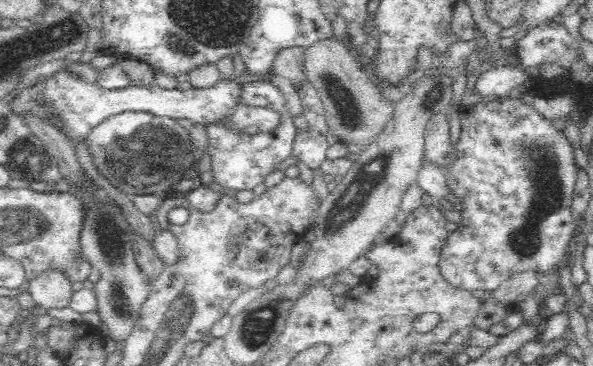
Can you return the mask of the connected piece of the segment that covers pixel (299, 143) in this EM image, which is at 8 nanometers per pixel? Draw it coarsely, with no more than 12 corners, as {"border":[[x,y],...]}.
{"border":[[308,128],[296,134],[292,156],[312,170],[326,159],[328,141]]}

